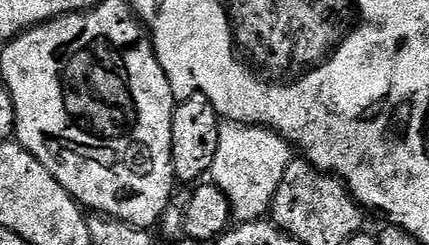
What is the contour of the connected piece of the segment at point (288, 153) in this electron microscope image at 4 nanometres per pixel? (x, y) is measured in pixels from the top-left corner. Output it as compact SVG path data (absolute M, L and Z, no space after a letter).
M221 121L218 153L210 180L228 197L228 209L237 223L259 222L271 211L272 201L294 157L293 147L280 134L266 126L247 126L241 122Z

